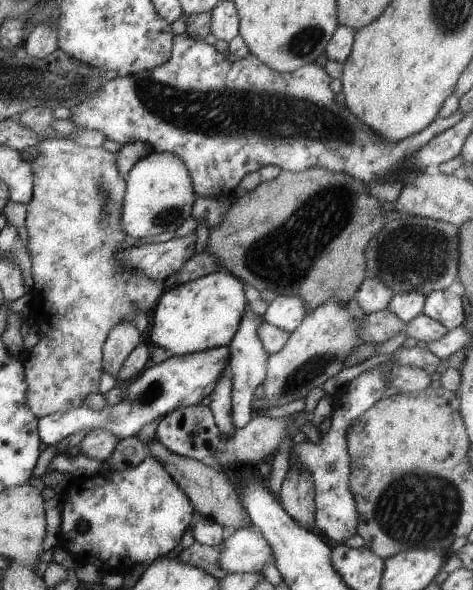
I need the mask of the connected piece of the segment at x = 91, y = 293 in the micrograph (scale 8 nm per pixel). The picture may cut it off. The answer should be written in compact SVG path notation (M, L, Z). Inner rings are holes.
M37 105L16 116L28 131L45 136L34 146L37 156L28 162L32 172L32 195L24 218L33 282L29 291L32 308L25 319L37 327L39 340L23 353L21 363L26 384L24 400L37 418L84 406L85 397L102 391L102 344L107 333L123 321L135 322L133 310L142 308L148 311L164 291L163 281L139 275L134 269L123 267L115 258L130 242L120 227L125 176L117 170L115 154L101 146L79 146L51 130L54 121L51 112L52 109Z

